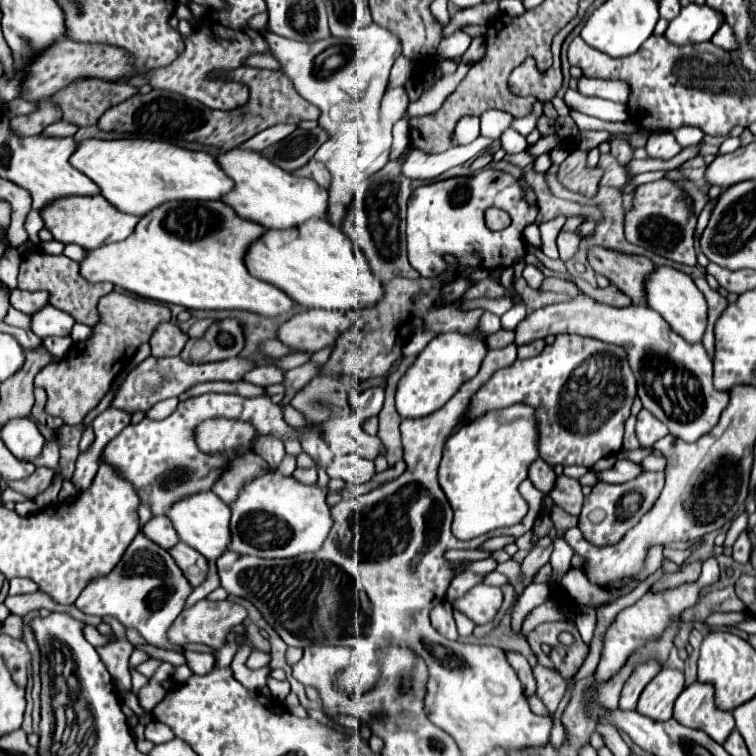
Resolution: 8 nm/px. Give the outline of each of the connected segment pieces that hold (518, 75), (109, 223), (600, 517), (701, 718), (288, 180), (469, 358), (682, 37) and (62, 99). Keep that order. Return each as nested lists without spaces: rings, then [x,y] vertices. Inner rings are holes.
[[[583,10],[577,14],[577,18],[573,18],[561,32],[555,35],[551,44],[553,64],[549,70],[541,72],[535,64],[533,58],[527,58],[521,66],[517,66],[513,70],[513,74],[509,76],[509,86],[515,94],[519,96],[533,96],[539,102],[547,102],[551,100],[557,90],[561,88],[561,66],[559,66],[559,52],[561,52],[561,44],[565,40],[565,36],[581,22],[583,18]]]
[[[71,196],[55,200],[41,210],[41,218],[55,240],[63,244],[79,244],[85,250],[95,250],[99,246],[129,238],[141,220],[139,216],[131,216],[117,210],[103,196]]]
[[[643,472],[639,478],[623,482],[623,484],[607,484],[599,482],[593,486],[591,494],[585,496],[583,510],[579,514],[579,530],[583,532],[583,538],[595,546],[613,546],[621,542],[623,534],[631,530],[647,510],[651,510],[651,504],[655,504],[655,498],[659,498],[665,484],[665,476],[661,472]]]
[[[695,680],[685,686],[683,692],[675,700],[673,718],[689,728],[699,728],[707,732],[715,742],[723,744],[731,730],[735,728],[735,720],[731,712],[719,712],[713,702],[713,686],[709,682]]]
[[[241,148],[221,154],[219,164],[227,172],[227,176],[231,174],[231,178],[235,180],[235,188],[227,196],[223,196],[223,202],[235,208],[239,216],[251,222],[259,222],[263,228],[289,230],[301,226],[311,218],[321,218],[321,220],[327,218],[329,194],[311,178],[299,178],[271,164],[259,152],[241,150]]]
[[[484,311],[474,334],[461,332],[437,334],[417,356],[415,364],[399,380],[397,412],[401,414],[401,418],[423,418],[443,408],[447,400],[459,390],[459,386],[479,372],[479,366],[487,354],[487,338],[497,330],[501,330],[499,316]]]
[[[689,4],[683,6],[677,18],[673,18],[665,30],[665,38],[671,44],[685,46],[685,44],[699,44],[711,40],[717,28],[723,24],[723,16],[709,6]]]
[[[81,78],[67,84],[51,96],[63,112],[63,120],[77,126],[93,126],[103,112],[131,98],[137,88],[127,82],[107,82],[97,78]]]

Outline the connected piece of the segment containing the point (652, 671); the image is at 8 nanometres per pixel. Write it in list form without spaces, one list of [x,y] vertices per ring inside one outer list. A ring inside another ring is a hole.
[[[649,662],[643,666],[637,666],[635,672],[631,674],[631,678],[625,682],[623,692],[621,692],[621,700],[619,700],[619,708],[621,710],[635,710],[637,708],[637,698],[641,694],[641,690],[647,686],[647,682],[651,678],[655,678],[655,674],[661,670],[659,664]]]

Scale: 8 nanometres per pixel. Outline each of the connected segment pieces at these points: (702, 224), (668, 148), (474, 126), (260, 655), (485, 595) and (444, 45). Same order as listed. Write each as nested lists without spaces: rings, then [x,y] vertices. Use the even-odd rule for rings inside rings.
[[[709,200],[707,206],[701,210],[701,213],[698,215],[697,219],[697,232],[701,234],[701,230],[704,230],[709,222],[709,216],[713,212],[713,206],[717,204],[717,200]]]
[[[655,132],[655,134],[649,136],[649,142],[647,142],[645,150],[651,158],[669,160],[669,158],[673,158],[681,152],[681,146],[677,144],[677,140],[671,132]]]
[[[467,116],[461,118],[455,126],[455,138],[459,144],[469,144],[479,136],[479,118],[477,116]]]
[[[255,650],[251,652],[251,656],[247,658],[247,668],[251,670],[257,670],[257,668],[263,668],[269,664],[269,654],[267,652],[261,652],[261,650]]]
[[[479,584],[475,588],[471,588],[463,598],[459,598],[455,602],[455,606],[469,616],[473,622],[477,624],[487,624],[495,618],[495,614],[499,612],[503,602],[503,594],[499,588],[495,586],[485,586]]]
[[[459,30],[453,36],[441,40],[437,52],[443,58],[455,58],[455,56],[461,56],[469,48],[469,44],[471,44],[471,36],[467,32],[463,32],[463,30]]]

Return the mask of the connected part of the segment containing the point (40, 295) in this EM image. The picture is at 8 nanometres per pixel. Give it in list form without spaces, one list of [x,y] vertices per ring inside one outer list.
[[[13,290],[11,292],[11,306],[15,310],[21,310],[29,316],[33,316],[37,310],[41,310],[47,304],[47,292],[23,292],[23,290]]]

